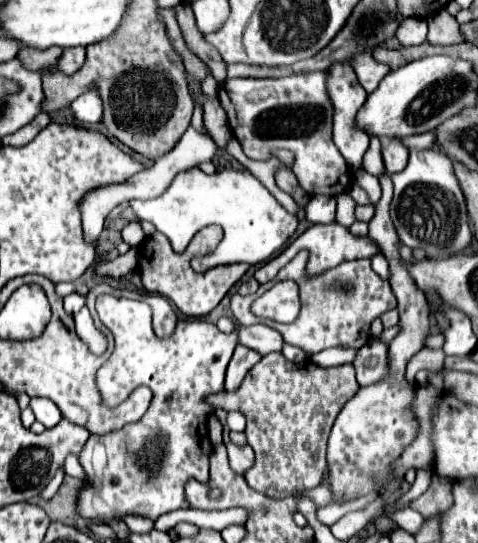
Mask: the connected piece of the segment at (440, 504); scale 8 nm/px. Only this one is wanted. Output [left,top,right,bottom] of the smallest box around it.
[409,472,453,518]

